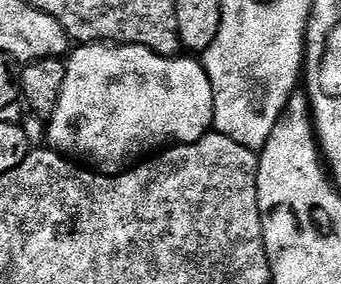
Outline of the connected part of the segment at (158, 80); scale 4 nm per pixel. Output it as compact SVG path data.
M96 42L79 44L76 49L66 57L61 98L47 128L47 140L51 143L48 145L60 156L74 158L80 165L96 172L114 174L136 158L146 157L168 146L192 144L212 131L215 123L213 86L198 59L187 54L162 56L152 48L136 44Z

